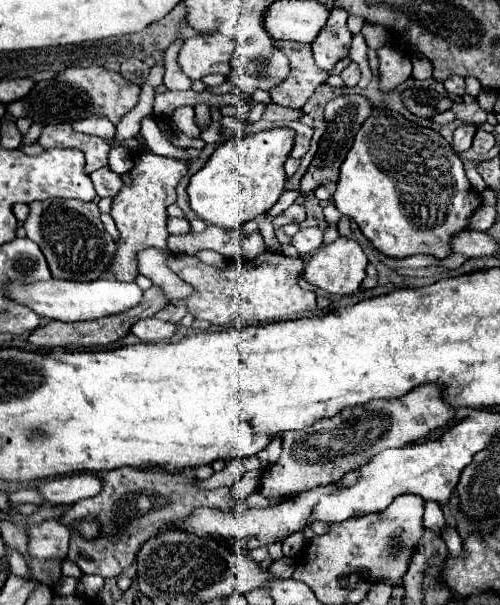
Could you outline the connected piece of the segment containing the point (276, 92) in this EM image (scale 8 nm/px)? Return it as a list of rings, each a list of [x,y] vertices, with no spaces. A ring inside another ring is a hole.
[[[275,42],[275,48],[279,48],[291,62],[291,76],[283,80],[283,84],[277,84],[271,88],[271,100],[281,106],[289,108],[303,108],[303,104],[309,100],[309,96],[315,92],[319,84],[325,82],[325,72],[317,68],[311,56],[311,44],[295,44],[295,42]]]

